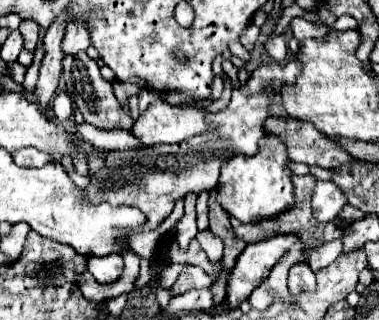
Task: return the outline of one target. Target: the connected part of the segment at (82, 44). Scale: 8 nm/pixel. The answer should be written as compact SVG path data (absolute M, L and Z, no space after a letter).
M72 21L66 25L66 35L62 41L62 49L66 55L76 55L78 51L86 51L90 47L90 33L84 21Z

